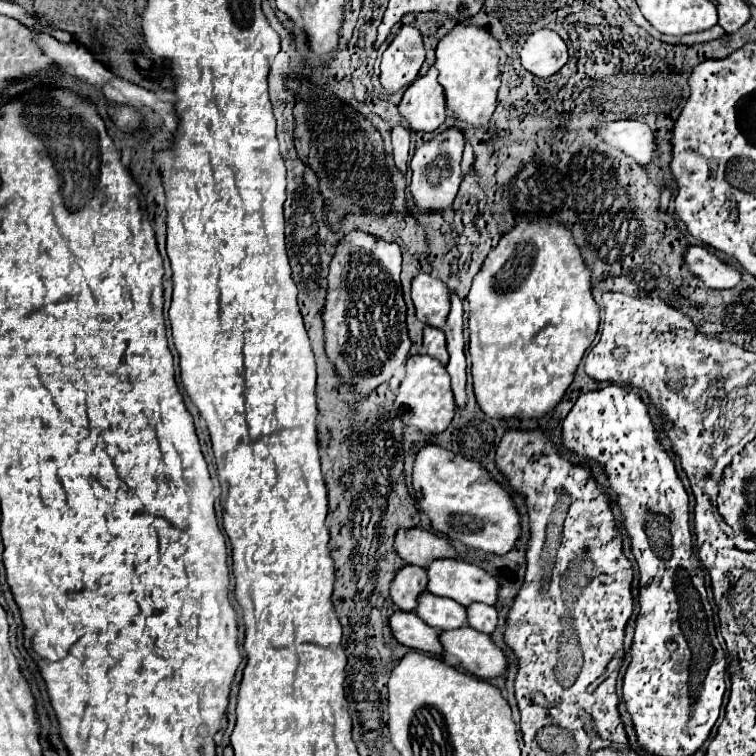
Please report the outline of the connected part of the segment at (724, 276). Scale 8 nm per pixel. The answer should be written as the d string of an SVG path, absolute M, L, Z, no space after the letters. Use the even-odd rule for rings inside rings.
M689 245L685 249L683 265L709 289L731 289L741 281L741 275L733 267L719 261L701 245Z

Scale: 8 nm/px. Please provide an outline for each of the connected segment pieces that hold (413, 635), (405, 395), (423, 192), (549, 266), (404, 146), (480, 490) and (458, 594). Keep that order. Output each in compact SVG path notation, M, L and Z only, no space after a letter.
M397 609L389 619L389 627L393 637L411 649L419 649L429 655L441 655L443 651L439 645L439 631L423 623L423 619L419 619L413 611Z
M411 355L405 361L405 379L399 385L399 391L393 401L403 425L413 425L423 433L441 433L447 429L455 415L455 401L449 385L447 369L429 355Z
M455 125L449 129L443 129L437 137L433 137L431 141L415 149L415 155L411 159L411 169L413 169L411 195L413 195L413 203L419 209L427 213L443 211L453 203L459 191L459 183L461 183L459 165L461 165L463 149L465 149L465 139L463 139L463 133Z
M523 223L517 225L511 233L505 233L499 241L499 245L487 255L481 271L475 275L471 291L469 291L469 353L471 353L471 375L473 375L473 393L477 399L477 405L481 411L489 417L497 419L541 419L547 415L565 395L567 387L571 385L575 377L575 369L581 363L583 353L593 343L597 335L599 325L599 307L591 297L591 273L587 273L587 267L583 265L583 259L579 257L579 249L571 237L571 231L565 229L565 225L543 225L543 223Z
M395 125L393 133L391 133L391 141L393 141L393 161L397 165L397 169L401 173L407 173L407 159L409 159L409 129Z
M425 445L419 449L417 459L413 463L411 483L417 495L419 509L431 519L431 527L437 533L443 533L451 541L463 543L469 549L481 549L485 553L495 553L495 555L503 555L515 545L521 533L521 521L519 521L515 503L511 495L479 463L469 461L461 455L455 455L453 451L447 451L439 445Z
M435 559L427 567L427 591L455 599L463 607L471 601L495 605L497 581L473 563L457 559Z

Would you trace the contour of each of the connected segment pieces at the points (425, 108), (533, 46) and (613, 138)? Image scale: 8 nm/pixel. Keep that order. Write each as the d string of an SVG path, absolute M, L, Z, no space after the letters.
M431 67L427 75L417 77L407 87L399 103L399 113L411 131L433 133L445 123L445 97L443 87L437 83L435 67Z
M539 29L527 37L521 49L521 63L537 77L551 77L567 63L565 41L549 29Z
M607 121L595 127L595 133L611 147L621 149L625 155L633 157L639 165L645 165L653 157L655 135L649 125L641 121Z

